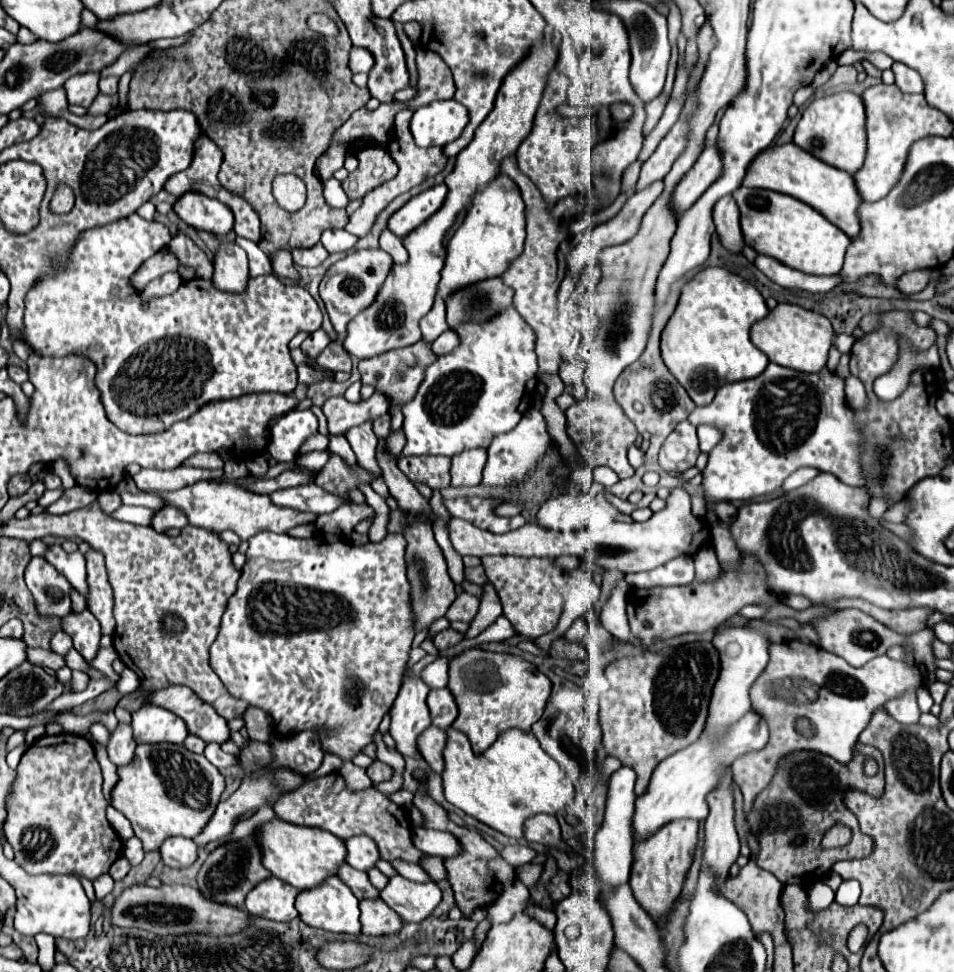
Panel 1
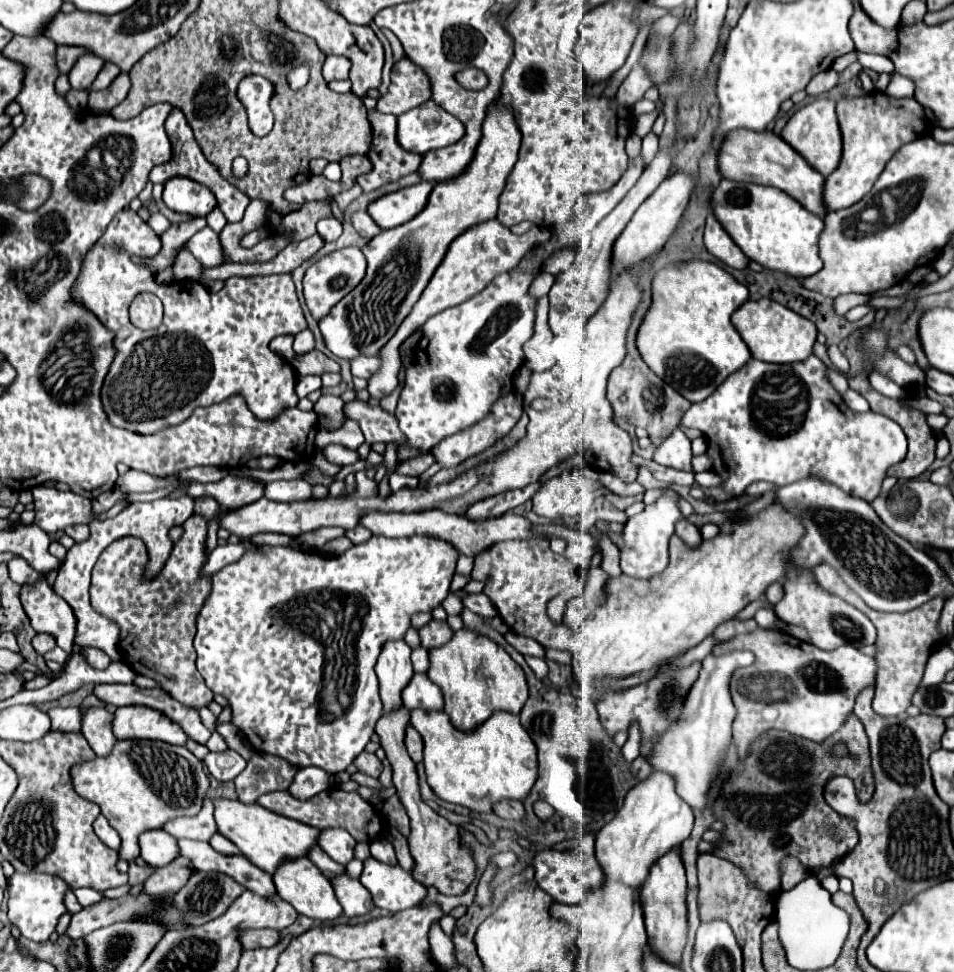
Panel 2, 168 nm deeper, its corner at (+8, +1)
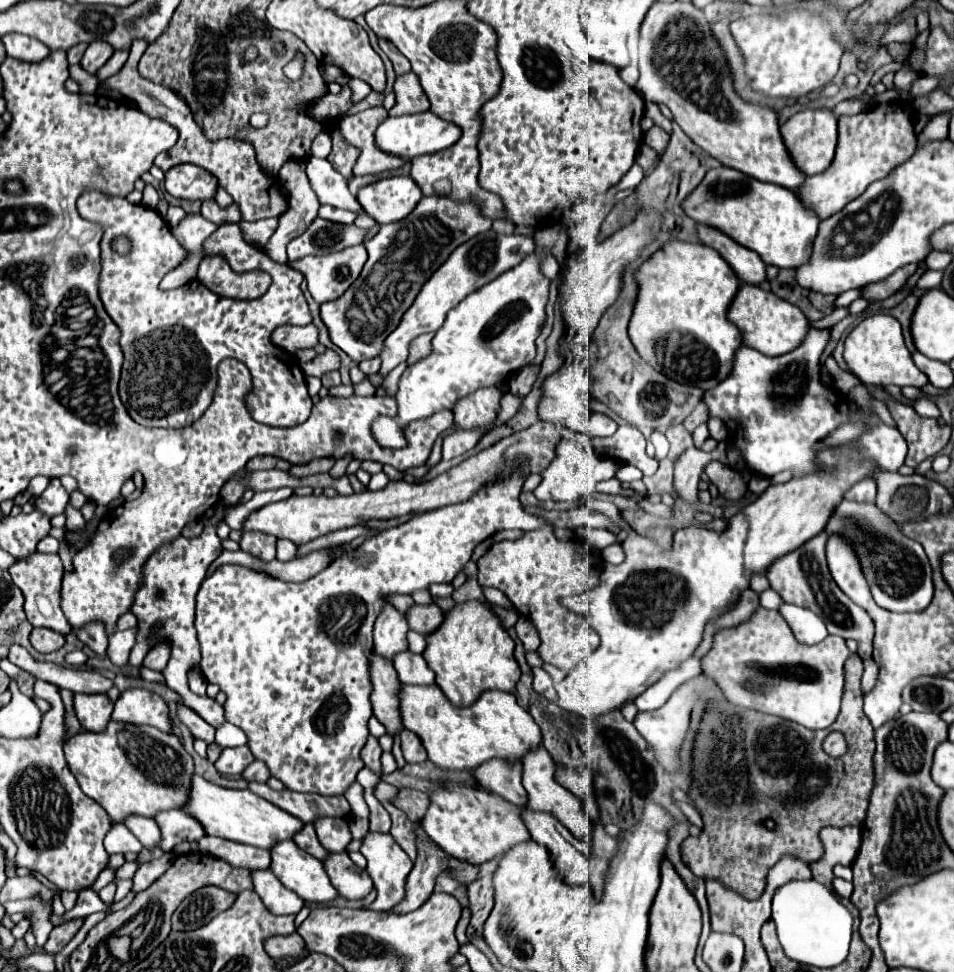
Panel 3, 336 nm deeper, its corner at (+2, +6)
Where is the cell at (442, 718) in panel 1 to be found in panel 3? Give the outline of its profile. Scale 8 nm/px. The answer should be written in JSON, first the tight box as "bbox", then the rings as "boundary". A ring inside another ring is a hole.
{"bbox":[393,649,435,685],"boundary":[[[409,649],[403,653],[397,653],[393,657],[393,667],[395,667],[401,683],[407,683],[407,685],[431,685],[431,683],[435,683],[435,673],[427,667],[425,659],[421,655],[411,653]]]}

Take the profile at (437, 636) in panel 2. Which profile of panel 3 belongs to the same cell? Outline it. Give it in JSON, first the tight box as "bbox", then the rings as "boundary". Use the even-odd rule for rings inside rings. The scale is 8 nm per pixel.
{"bbox":[405,603,443,635],"boundary":[[[413,603],[413,607],[407,611],[405,617],[407,617],[409,629],[421,635],[433,633],[443,623],[443,611],[435,603],[429,603],[429,605]]]}

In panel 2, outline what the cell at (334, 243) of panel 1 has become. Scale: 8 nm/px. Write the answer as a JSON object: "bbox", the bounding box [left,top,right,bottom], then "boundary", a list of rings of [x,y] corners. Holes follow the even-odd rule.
{"bbox":[317,218,343,242],"boundary":[[[323,218],[317,222],[317,234],[325,242],[335,242],[343,234],[343,224],[337,218]]]}

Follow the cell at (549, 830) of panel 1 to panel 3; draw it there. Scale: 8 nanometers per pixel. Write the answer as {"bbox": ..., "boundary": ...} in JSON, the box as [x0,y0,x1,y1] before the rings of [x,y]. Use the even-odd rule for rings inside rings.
{"bbox":[471,761,527,807],"boundary":[[[485,761],[485,765],[479,765],[479,769],[473,769],[471,775],[487,789],[507,797],[511,803],[523,807],[527,801],[527,791],[521,783],[523,763],[519,765],[507,765],[505,761]]]}

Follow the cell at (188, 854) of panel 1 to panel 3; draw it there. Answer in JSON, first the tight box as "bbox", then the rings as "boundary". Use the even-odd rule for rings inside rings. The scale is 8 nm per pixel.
{"bbox":[125,815,161,849],"boundary":[[[131,815],[125,819],[125,827],[149,849],[157,847],[161,835],[159,835],[159,827],[153,819],[149,817],[141,817],[141,815]]]}

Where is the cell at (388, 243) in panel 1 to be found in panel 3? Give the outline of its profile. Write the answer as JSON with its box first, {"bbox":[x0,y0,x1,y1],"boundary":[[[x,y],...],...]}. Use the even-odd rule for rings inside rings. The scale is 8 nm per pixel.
{"bbox":[307,157,363,215],"boundary":[[[309,157],[307,159],[307,177],[309,177],[311,189],[315,191],[315,195],[319,197],[319,201],[323,205],[349,209],[349,211],[355,211],[357,215],[363,213],[355,195],[351,195],[347,189],[347,179],[343,179],[341,173],[337,173],[327,159]]]}

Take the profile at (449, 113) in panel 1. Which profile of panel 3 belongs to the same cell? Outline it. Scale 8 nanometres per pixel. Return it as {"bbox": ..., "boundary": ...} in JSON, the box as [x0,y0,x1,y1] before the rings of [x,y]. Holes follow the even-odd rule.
{"bbox":[375,111,461,159],"boundary":[[[425,111],[419,115],[387,117],[375,131],[375,145],[379,145],[379,149],[383,153],[391,153],[391,155],[397,155],[403,159],[413,159],[419,155],[437,153],[437,151],[453,145],[459,137],[461,137],[461,131],[457,129],[457,125],[451,125],[451,123],[435,117],[431,111]]]}

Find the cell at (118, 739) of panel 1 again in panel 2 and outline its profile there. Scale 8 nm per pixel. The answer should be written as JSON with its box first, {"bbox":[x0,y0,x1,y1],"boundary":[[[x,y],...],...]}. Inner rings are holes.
{"bbox":[83,708,117,756],"boundary":[[[105,708],[83,710],[83,736],[97,756],[109,754],[109,750],[115,746],[117,738],[111,728],[113,714],[109,714]]]}

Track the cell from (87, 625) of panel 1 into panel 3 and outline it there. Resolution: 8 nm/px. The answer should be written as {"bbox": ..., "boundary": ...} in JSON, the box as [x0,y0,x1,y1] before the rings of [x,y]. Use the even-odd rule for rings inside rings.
{"bbox":[9,553,71,635],"boundary":[[[33,553],[31,557],[17,559],[17,563],[11,565],[9,573],[11,573],[13,583],[23,591],[25,613],[33,627],[49,627],[63,635],[71,633],[71,625],[67,623],[67,619],[59,607],[59,591],[61,591],[61,579],[63,579],[63,565],[61,565],[59,555]]]}

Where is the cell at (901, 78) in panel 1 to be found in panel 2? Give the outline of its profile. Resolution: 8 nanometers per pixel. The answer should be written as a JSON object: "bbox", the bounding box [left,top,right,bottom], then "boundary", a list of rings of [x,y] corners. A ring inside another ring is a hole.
{"bbox":[885,72,915,98],"boundary":[[[891,72],[891,82],[885,90],[885,94],[893,96],[893,98],[905,98],[905,96],[913,96],[915,94],[915,84],[913,80],[901,76],[901,74],[895,74]]]}

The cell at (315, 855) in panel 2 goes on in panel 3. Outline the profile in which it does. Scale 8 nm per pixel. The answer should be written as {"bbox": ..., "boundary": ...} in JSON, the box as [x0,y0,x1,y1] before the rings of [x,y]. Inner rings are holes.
{"bbox":[293,823,327,861],"boundary":[[[305,823],[303,829],[301,829],[299,833],[295,833],[293,841],[295,841],[303,851],[307,851],[309,855],[313,855],[313,857],[317,857],[317,859],[321,859],[321,861],[327,857],[327,851],[321,847],[321,843],[319,843],[319,839],[317,839],[317,835],[315,835],[313,823]]]}

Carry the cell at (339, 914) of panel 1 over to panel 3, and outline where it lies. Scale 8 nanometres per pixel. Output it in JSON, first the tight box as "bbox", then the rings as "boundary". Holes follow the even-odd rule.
{"bbox":[271,839,337,903],"boundary":[[[291,839],[279,841],[271,847],[271,871],[277,879],[291,891],[295,891],[307,903],[325,903],[337,897],[323,863],[303,849],[299,849]]]}

